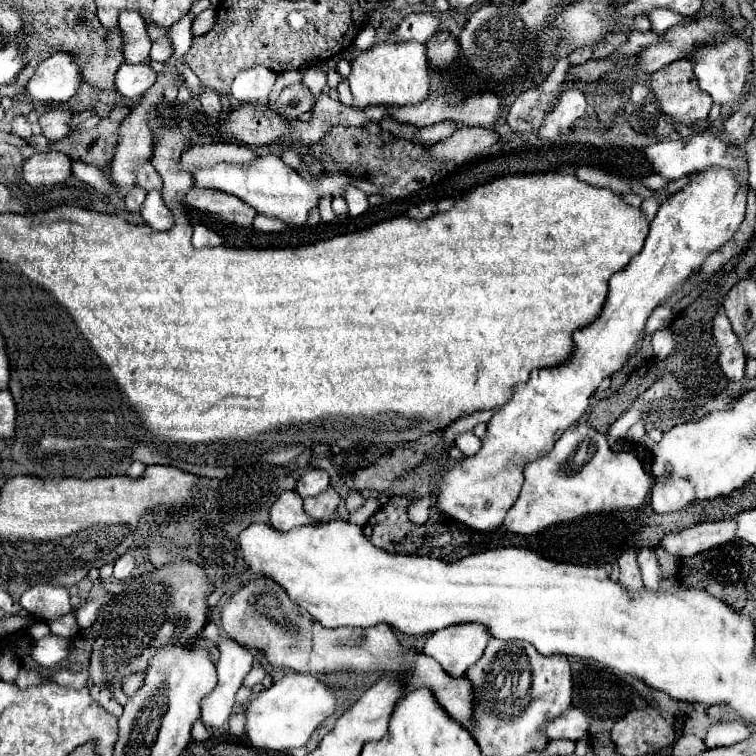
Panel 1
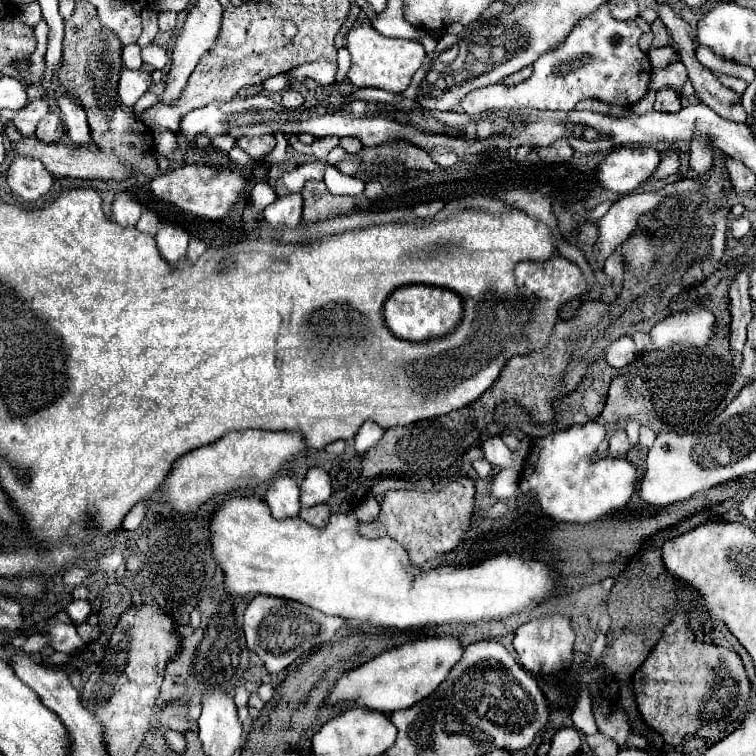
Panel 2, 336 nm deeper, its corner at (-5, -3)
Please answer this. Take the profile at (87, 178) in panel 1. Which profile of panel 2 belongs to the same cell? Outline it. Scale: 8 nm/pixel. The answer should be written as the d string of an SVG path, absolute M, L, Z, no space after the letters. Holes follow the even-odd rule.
M55 92L55 104L63 112L65 128L67 128L71 142L79 144L79 146L89 146L91 144L91 132L87 126L85 110L67 92Z

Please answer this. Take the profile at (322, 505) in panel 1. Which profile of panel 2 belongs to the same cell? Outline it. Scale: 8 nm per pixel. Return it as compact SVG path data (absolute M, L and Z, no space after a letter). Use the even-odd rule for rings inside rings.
M317 504L317 506L311 506L311 508L301 510L299 516L301 516L305 522L309 522L311 526L315 526L315 528L325 528L327 522L329 522L331 512L329 512L329 506L327 506L327 504Z

